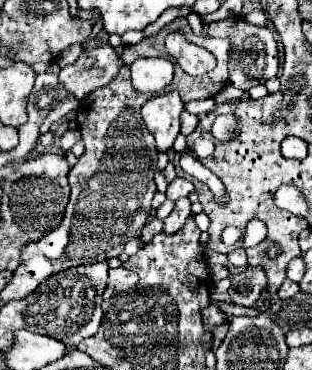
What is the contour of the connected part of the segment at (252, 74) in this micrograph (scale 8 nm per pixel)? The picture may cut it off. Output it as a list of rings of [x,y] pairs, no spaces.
[[[225,19],[207,25],[207,33],[213,37],[227,37],[231,41],[229,53],[229,85],[239,87],[243,91],[251,89],[253,85],[265,83],[267,79],[277,75],[279,69],[279,51],[277,51],[277,33],[271,27],[255,27],[243,19]]]

